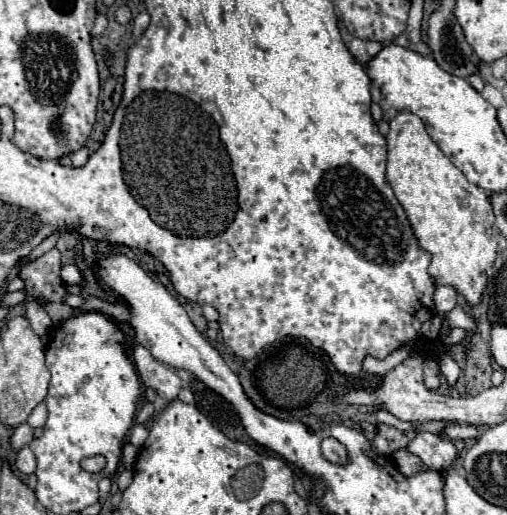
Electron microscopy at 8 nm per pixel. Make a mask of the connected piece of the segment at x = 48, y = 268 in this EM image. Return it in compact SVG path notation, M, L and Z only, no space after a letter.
M52 249L34 261L24 261L18 269L18 277L24 281L24 291L32 299L46 303L60 303L66 299L66 283L60 277L60 251Z

